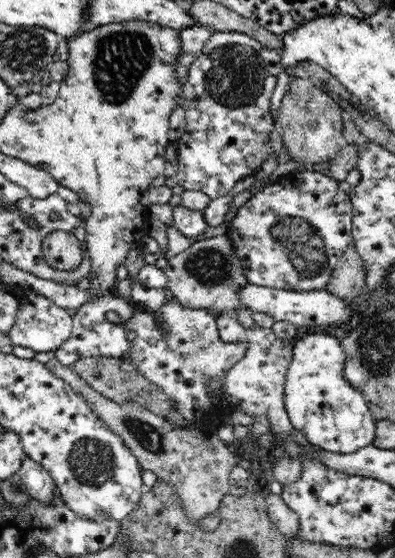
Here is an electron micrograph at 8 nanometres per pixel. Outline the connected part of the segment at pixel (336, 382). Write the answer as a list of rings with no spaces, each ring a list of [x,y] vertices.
[[[305,330],[303,337],[294,340],[292,362],[284,385],[285,409],[292,425],[303,431],[304,435],[307,435],[317,448],[324,449],[325,453],[350,454],[370,446],[376,434],[376,419],[372,411],[369,411],[364,395],[345,379],[343,373],[346,355],[340,341],[337,341],[329,330]]]

